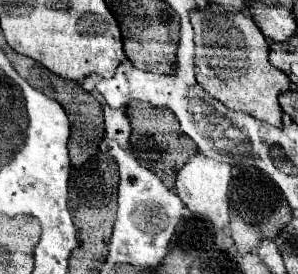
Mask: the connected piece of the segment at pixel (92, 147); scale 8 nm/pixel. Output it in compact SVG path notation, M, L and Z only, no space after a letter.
M57 74L47 76L47 96L53 96L53 100L57 100L69 116L69 122L71 122L71 138L69 138L71 164L73 166L85 164L93 154L97 154L99 142L103 138L103 110L101 110L101 104L89 92L85 92L79 82L61 78Z

